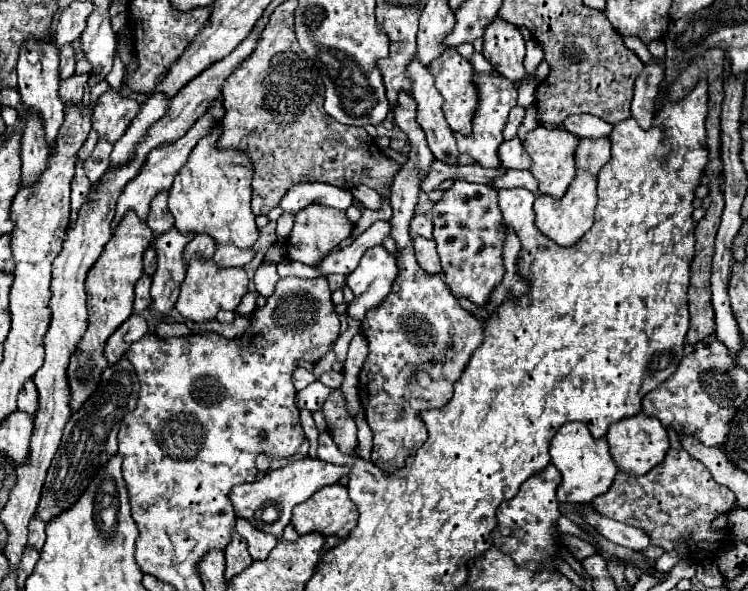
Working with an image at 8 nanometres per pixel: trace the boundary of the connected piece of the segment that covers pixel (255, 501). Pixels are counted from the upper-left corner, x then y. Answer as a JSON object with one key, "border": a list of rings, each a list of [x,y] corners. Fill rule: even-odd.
{"border":[[[305,457],[305,459],[301,459],[301,461],[291,461],[291,463],[289,463],[287,467],[283,467],[283,469],[269,471],[261,481],[243,483],[243,485],[233,487],[231,493],[229,493],[229,501],[233,503],[235,517],[241,517],[241,519],[251,521],[251,525],[257,527],[257,529],[263,531],[263,533],[281,537],[285,525],[291,521],[291,509],[293,509],[297,503],[307,501],[307,499],[309,499],[313,493],[317,493],[319,489],[337,483],[341,477],[347,475],[347,471],[349,471],[349,467],[333,465],[333,463],[325,463],[325,461],[321,461],[321,459]],[[267,507],[275,507],[275,509],[277,509],[277,513],[279,513],[277,521],[265,523],[265,521],[261,519],[261,515],[263,515],[263,511],[265,511]]]}

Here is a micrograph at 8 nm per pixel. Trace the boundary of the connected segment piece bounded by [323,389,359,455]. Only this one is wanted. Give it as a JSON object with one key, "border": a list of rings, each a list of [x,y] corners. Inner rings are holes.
{"border":[[[335,389],[331,393],[327,403],[323,405],[323,415],[327,419],[329,433],[331,433],[333,441],[337,443],[339,451],[345,455],[353,455],[357,445],[359,445],[357,427],[345,409],[345,399],[343,399],[341,389]]]}

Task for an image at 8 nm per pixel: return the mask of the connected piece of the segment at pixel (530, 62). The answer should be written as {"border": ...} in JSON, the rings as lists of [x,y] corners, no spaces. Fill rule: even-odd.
{"border":[[[535,39],[527,41],[527,55],[525,55],[525,71],[527,75],[535,75],[535,69],[539,67],[539,63],[543,61],[543,49],[539,47],[539,43]]]}

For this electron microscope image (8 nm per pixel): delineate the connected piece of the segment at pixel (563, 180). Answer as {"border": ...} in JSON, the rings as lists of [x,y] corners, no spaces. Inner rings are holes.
{"border":[[[539,125],[535,131],[527,133],[527,137],[521,143],[523,143],[523,149],[531,157],[529,171],[533,173],[533,177],[539,183],[539,195],[549,195],[553,199],[561,199],[565,195],[569,183],[575,177],[575,157],[573,157],[573,153],[575,153],[575,147],[579,143],[579,137],[571,135],[563,127],[549,131],[549,129]]]}

